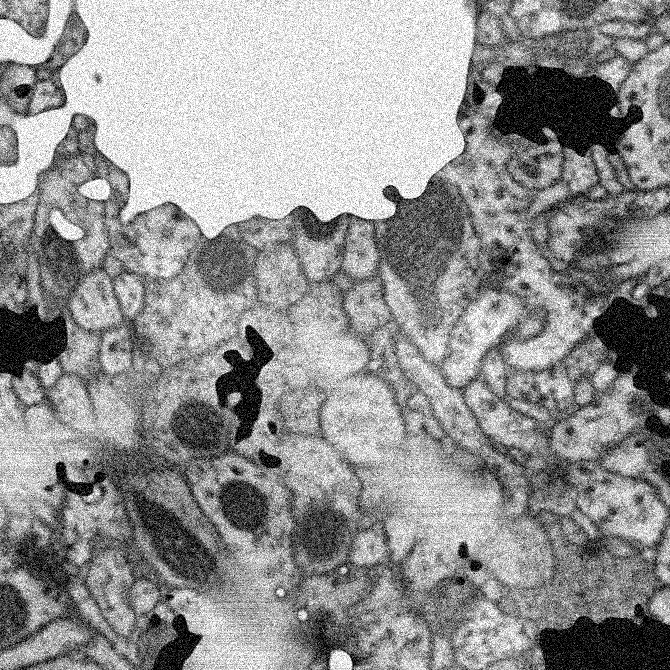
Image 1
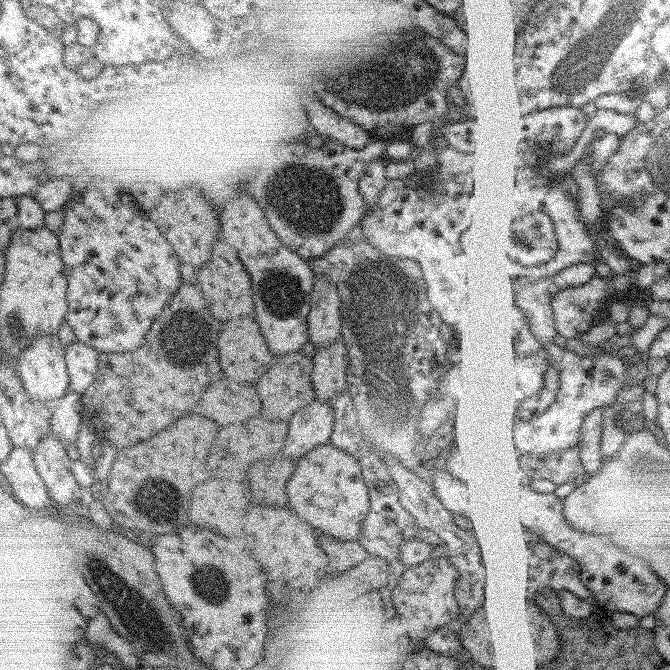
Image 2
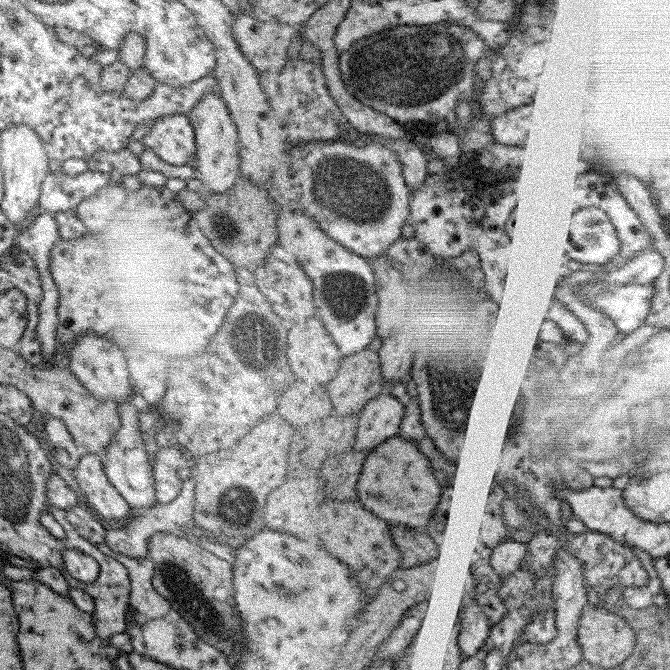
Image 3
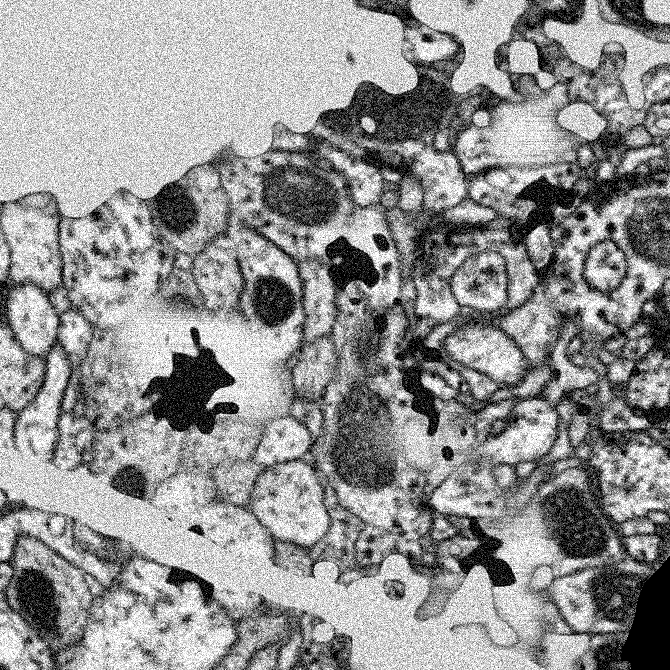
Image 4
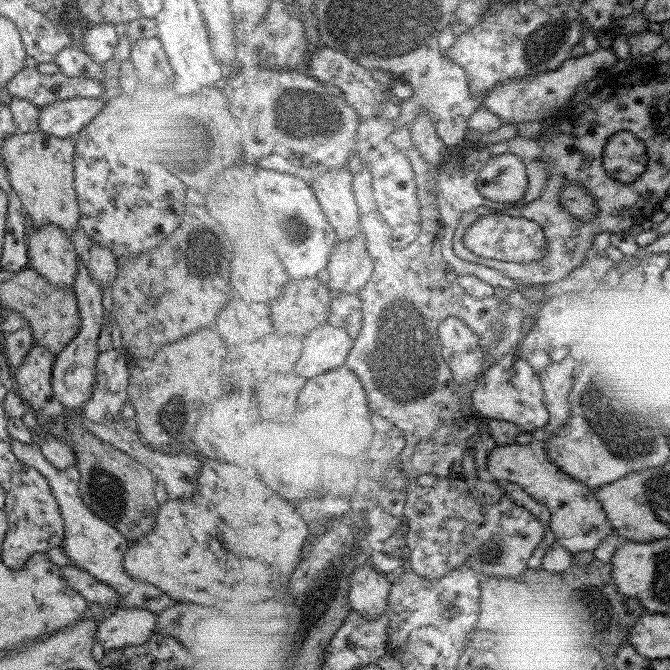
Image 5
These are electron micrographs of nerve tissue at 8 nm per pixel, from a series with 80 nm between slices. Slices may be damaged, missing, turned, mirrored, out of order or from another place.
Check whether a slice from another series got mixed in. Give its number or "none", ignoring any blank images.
none

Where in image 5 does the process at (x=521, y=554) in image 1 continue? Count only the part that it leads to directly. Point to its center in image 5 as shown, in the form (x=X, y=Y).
(x=509, y=603)

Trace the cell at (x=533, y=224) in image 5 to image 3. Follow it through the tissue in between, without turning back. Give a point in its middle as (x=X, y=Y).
(x=631, y=306)

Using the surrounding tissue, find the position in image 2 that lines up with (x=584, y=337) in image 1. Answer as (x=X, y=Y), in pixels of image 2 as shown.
(x=594, y=410)

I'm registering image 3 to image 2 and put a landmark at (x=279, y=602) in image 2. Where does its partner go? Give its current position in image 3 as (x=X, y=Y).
(x=356, y=603)

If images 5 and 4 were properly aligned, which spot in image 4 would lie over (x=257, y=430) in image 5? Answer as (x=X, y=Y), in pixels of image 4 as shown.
(x=213, y=504)

